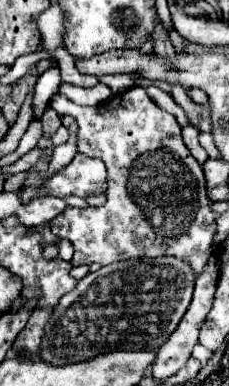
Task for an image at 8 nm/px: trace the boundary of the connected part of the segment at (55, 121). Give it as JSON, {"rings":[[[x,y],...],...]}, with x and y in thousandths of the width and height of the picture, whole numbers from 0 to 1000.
{"rings":[[[227,277],[201,282],[201,293],[183,298],[175,313],[183,313],[183,345],[192,350],[236,350],[245,334],[271,324],[271,303]]]}

